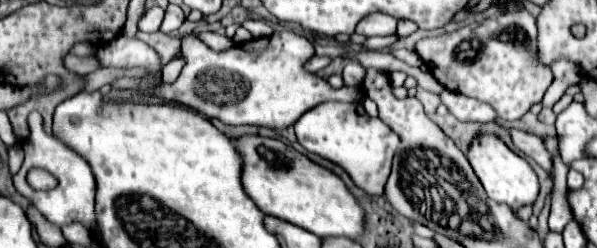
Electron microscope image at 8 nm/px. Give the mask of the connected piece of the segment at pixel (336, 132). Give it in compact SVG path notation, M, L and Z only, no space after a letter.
M322 102L300 116L294 124L298 142L312 154L318 154L348 172L354 184L370 196L384 196L386 178L390 176L392 158L400 146L394 134L380 118L370 118L362 102Z

